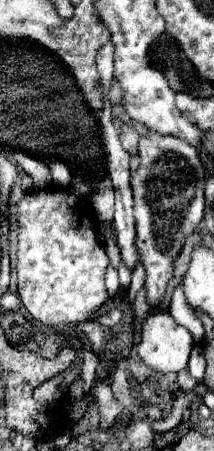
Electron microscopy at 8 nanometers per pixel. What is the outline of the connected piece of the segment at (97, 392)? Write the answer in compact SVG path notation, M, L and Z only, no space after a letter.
M106 380L97 382L92 394L100 412L100 427L107 430L109 426L113 426L113 420L125 412L125 408L119 406L111 391L111 385Z

